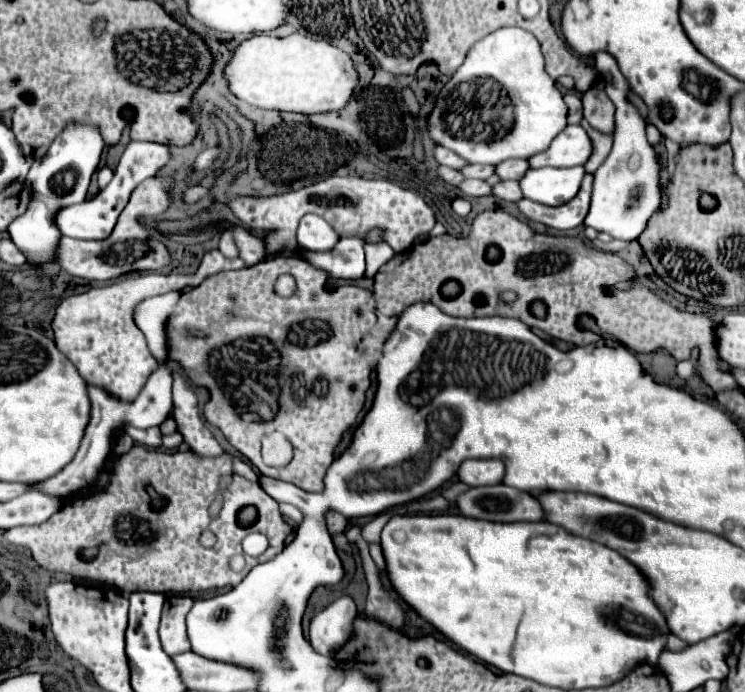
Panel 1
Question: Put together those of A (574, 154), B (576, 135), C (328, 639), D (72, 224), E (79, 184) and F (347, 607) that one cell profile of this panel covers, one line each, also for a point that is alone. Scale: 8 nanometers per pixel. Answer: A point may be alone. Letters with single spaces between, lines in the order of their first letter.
A B
C F
D
E

